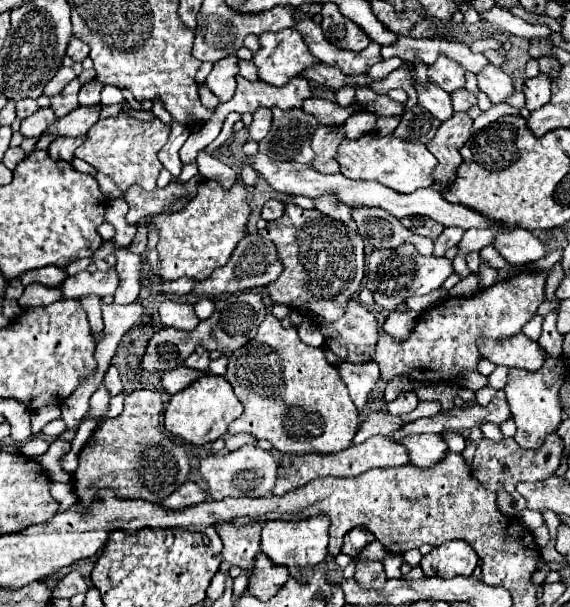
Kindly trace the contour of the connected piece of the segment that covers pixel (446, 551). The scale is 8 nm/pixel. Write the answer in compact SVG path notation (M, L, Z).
M448 541L440 547L434 547L428 555L422 557L420 567L426 577L450 579L456 575L468 577L478 565L476 551L466 541Z

